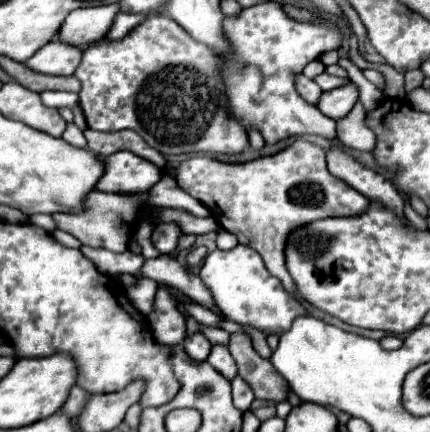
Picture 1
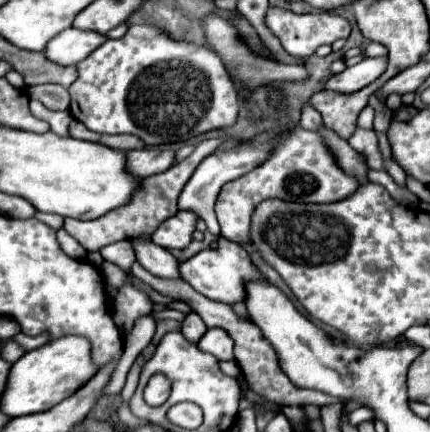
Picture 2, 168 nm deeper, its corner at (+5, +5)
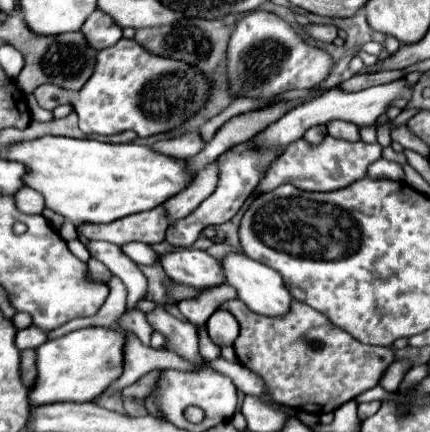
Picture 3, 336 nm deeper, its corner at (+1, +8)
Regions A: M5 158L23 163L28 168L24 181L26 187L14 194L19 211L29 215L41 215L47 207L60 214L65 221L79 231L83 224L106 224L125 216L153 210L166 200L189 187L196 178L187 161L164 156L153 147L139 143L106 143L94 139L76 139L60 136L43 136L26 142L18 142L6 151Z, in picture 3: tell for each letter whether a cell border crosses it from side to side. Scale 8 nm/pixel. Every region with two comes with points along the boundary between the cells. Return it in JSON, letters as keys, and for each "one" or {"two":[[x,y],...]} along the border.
{"A":{"two":[[26,187],[33,187],[42,196],[46,206]]}}

